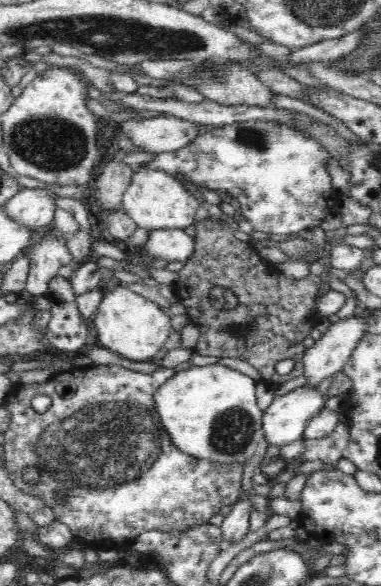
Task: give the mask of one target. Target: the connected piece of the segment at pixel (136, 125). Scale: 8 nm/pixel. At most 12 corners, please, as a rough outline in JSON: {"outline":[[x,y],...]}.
{"outline":[[161,115],[119,126],[135,148],[171,153],[201,125]]}

